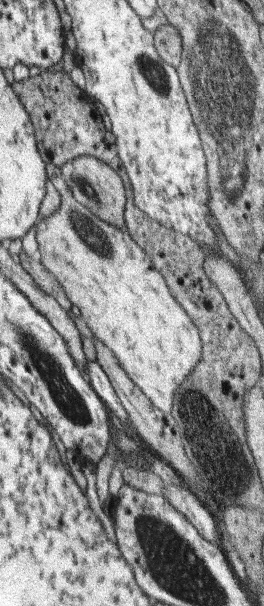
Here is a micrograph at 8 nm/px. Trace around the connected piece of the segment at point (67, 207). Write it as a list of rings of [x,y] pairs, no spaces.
[[[57,175],[49,179],[61,194],[61,207],[37,224],[37,243],[43,265],[57,278],[66,296],[80,309],[92,333],[109,348],[135,385],[152,404],[171,414],[178,387],[192,374],[202,358],[199,328],[186,309],[173,299],[165,278],[153,265],[146,251],[123,229],[104,222],[73,198],[65,181]]]

